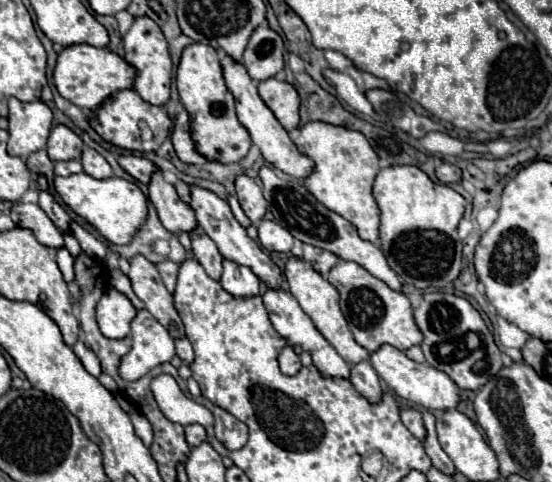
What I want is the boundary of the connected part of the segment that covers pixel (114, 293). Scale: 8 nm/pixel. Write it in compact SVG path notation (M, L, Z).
M116 288L104 292L96 306L98 326L100 326L102 334L112 340L120 340L120 338L128 336L130 322L134 316L136 316L136 308Z

